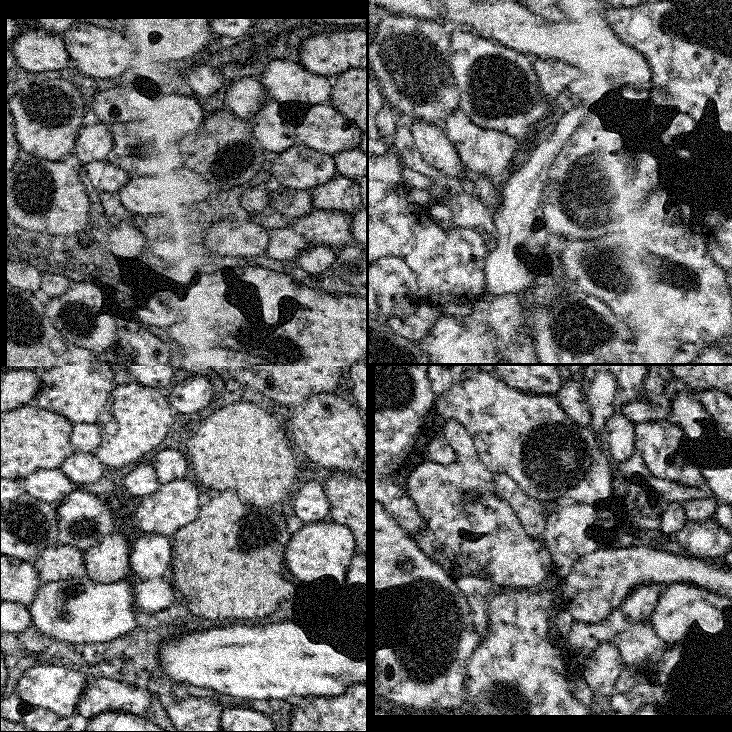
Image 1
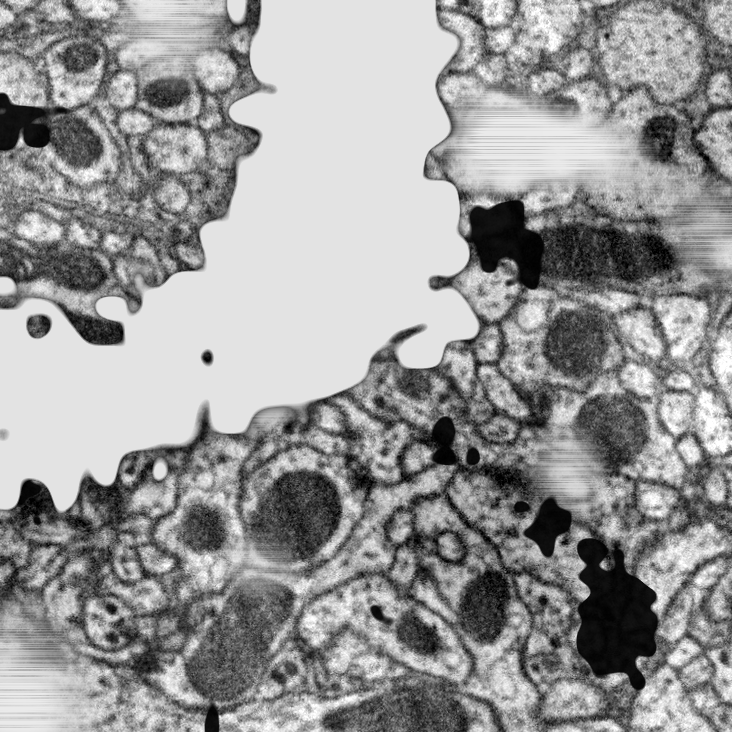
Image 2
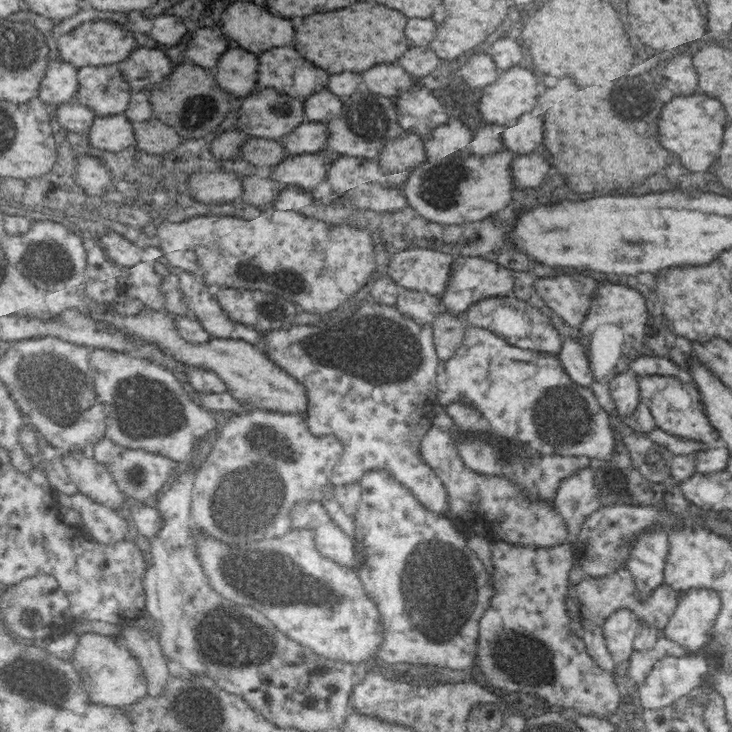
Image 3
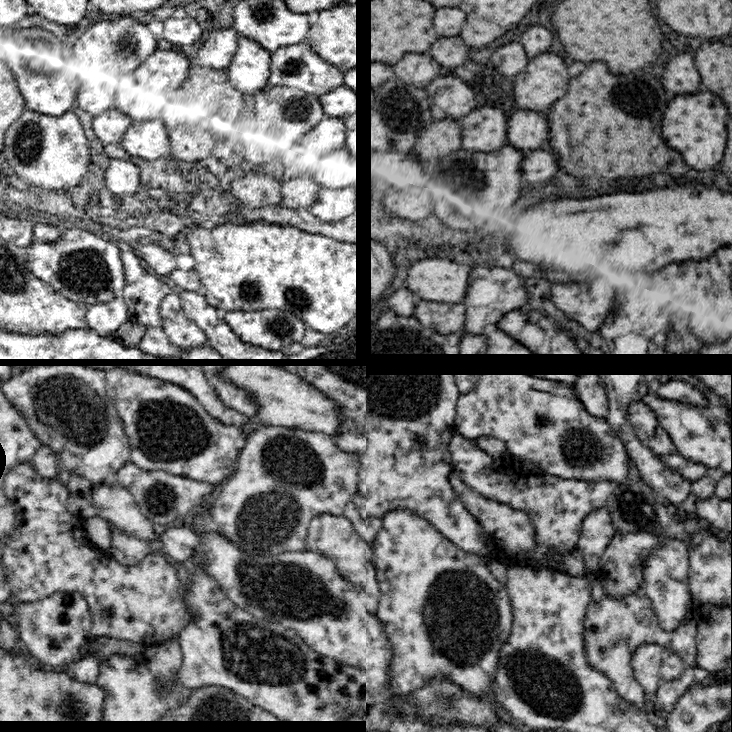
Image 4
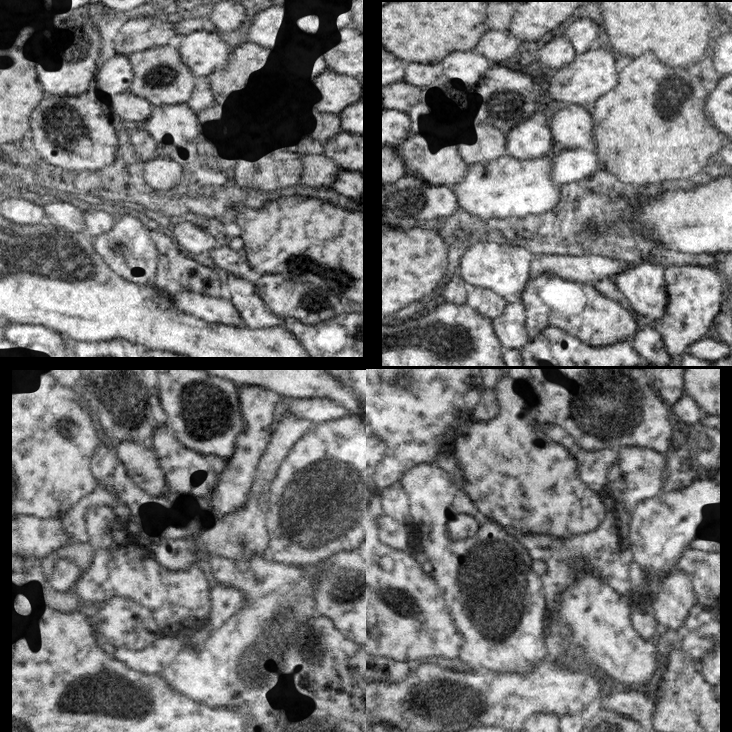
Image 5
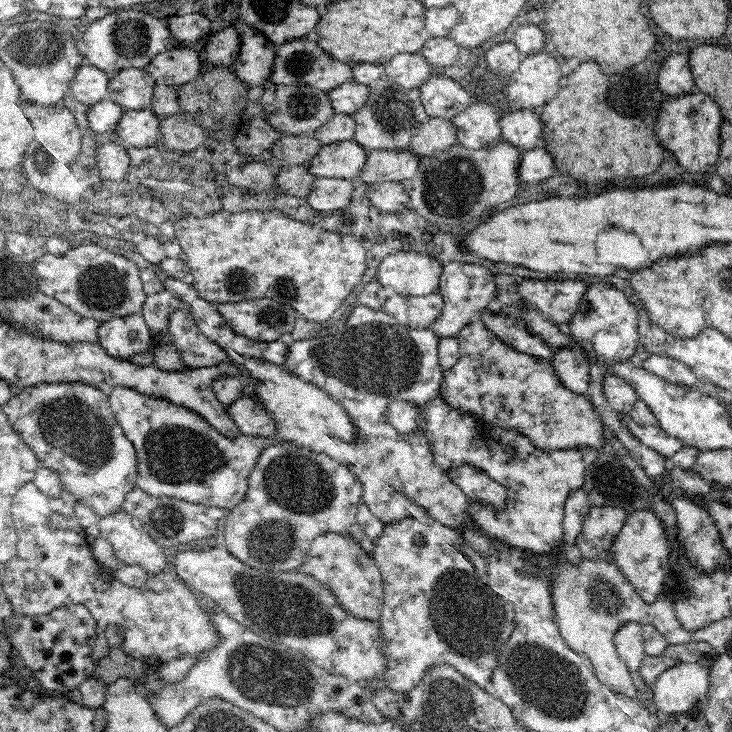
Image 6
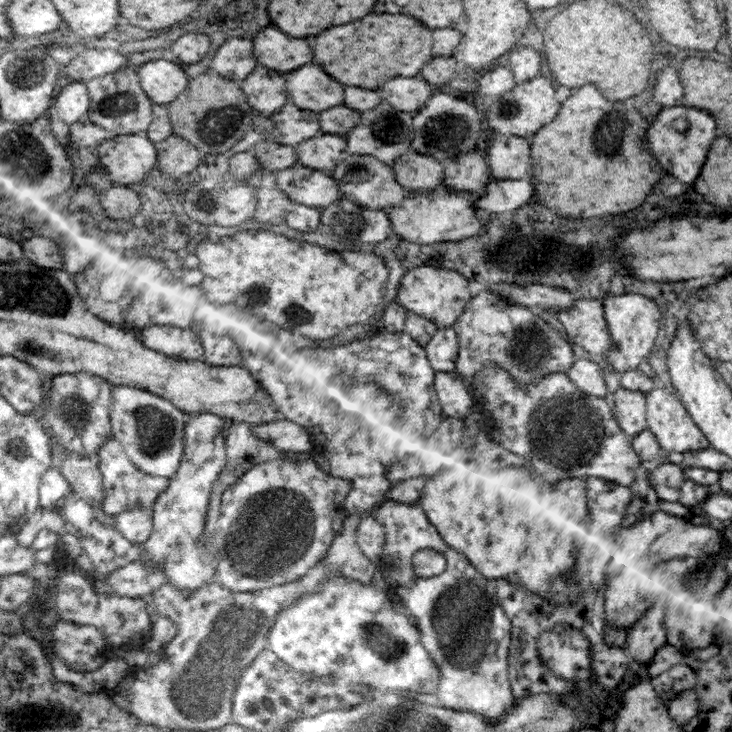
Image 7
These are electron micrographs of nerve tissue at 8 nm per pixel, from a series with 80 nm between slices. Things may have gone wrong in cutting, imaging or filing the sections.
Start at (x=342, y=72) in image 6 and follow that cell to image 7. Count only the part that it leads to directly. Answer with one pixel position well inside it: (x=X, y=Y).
(x=310, y=88)

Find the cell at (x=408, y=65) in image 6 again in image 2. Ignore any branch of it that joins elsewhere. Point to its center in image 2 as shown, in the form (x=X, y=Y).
(x=457, y=91)

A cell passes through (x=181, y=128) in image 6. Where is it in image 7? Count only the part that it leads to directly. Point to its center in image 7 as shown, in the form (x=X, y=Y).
(x=174, y=155)

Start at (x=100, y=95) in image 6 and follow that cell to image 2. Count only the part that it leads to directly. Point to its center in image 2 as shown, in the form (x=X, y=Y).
(x=122, y=91)

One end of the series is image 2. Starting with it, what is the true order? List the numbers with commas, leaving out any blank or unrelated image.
2, 7, 5, 1, 3, 4, 6

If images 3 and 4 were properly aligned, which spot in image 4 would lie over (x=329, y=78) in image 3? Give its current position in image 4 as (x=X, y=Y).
(x=343, y=77)

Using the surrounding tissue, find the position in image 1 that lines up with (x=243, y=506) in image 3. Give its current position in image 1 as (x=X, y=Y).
(x=598, y=193)

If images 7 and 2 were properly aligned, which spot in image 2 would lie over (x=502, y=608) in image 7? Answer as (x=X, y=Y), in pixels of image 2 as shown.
(x=527, y=594)

